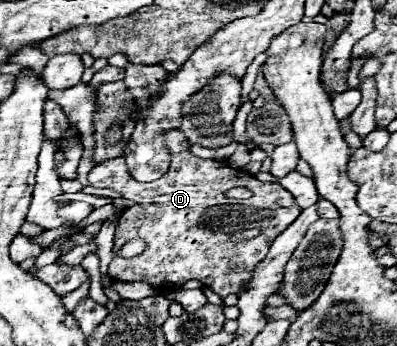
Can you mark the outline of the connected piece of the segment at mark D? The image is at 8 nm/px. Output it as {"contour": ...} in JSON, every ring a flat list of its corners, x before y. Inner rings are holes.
{"contour":[[169,131,167,133,167,147,171,151,171,167,169,171,151,183,139,183,131,179,125,159,109,159,99,165,95,165,89,173,89,181,93,187,109,187,115,191,121,191,123,197,133,199,135,205,125,209,119,217,119,225,115,231,115,257,109,265,109,277,115,281,145,281,153,285,155,289,171,289,179,287,189,279,201,281,205,287,213,289,221,299,225,299,229,293,239,295,239,289,247,285,251,279,251,273,259,261,267,255,267,249,271,247,271,241,291,225,301,209,295,205,295,197,287,193,279,183,261,183,253,175,241,169,233,169,227,163,215,161,215,159,199,159,189,151,189,141,183,135,183,131],[243,185,247,189,253,189,253,195,249,199,229,199,225,197,225,191,231,187],[131,239,143,239,147,243,147,249,143,255,133,259,123,259,117,255,117,251]]}

